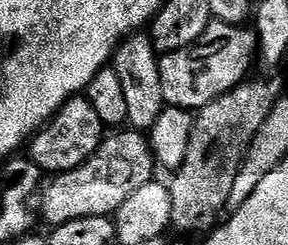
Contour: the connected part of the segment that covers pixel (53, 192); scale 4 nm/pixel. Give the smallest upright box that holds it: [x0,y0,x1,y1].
[40,131,156,227]

